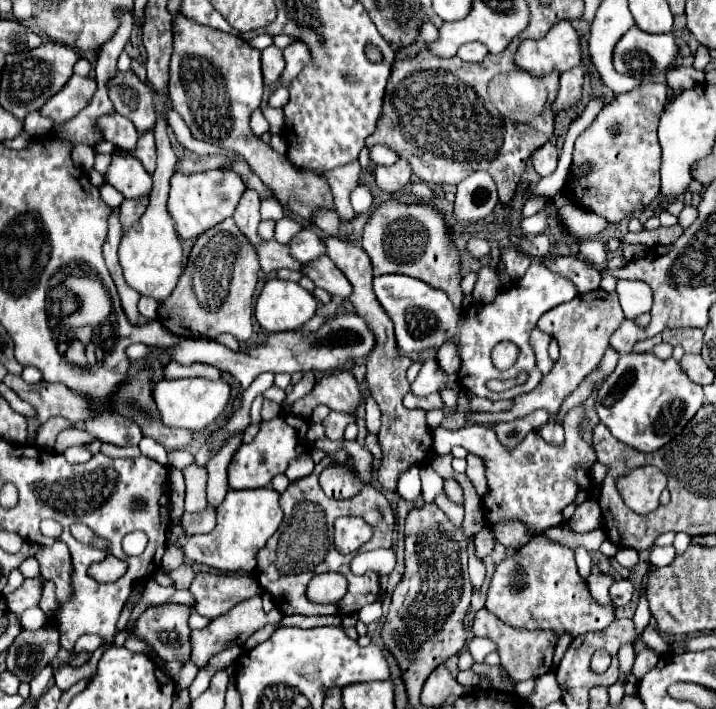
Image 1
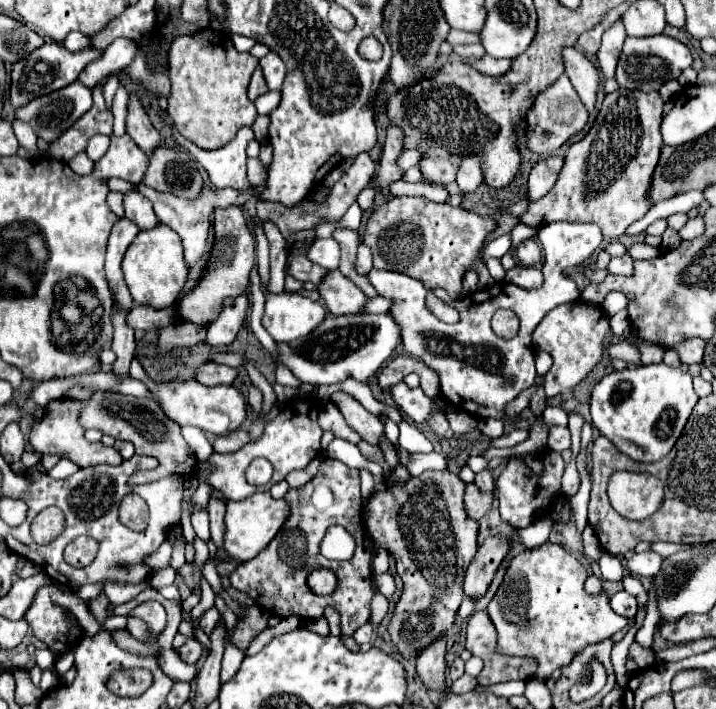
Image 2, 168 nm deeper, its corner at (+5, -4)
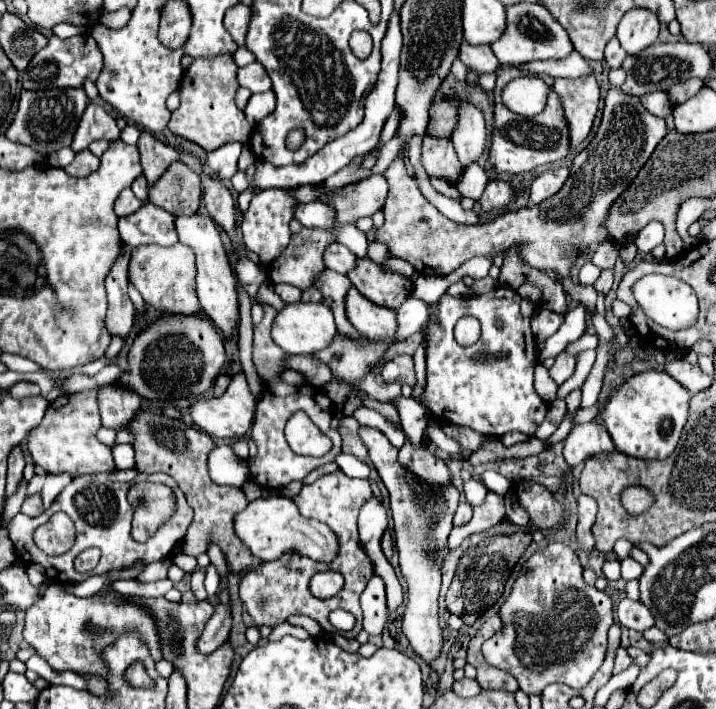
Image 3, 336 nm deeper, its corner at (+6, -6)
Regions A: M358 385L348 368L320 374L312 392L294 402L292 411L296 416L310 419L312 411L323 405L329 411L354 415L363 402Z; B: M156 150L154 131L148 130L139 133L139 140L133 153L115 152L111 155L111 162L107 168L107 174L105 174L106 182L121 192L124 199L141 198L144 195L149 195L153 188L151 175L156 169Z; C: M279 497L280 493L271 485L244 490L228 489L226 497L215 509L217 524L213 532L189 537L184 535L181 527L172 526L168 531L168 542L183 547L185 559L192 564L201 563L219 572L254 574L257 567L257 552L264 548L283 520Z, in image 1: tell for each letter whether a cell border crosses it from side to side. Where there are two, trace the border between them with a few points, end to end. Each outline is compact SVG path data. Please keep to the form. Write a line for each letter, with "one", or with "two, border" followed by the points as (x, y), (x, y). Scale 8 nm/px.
A: one
B: two, border (133, 153), (141, 164), (150, 175)
C: one

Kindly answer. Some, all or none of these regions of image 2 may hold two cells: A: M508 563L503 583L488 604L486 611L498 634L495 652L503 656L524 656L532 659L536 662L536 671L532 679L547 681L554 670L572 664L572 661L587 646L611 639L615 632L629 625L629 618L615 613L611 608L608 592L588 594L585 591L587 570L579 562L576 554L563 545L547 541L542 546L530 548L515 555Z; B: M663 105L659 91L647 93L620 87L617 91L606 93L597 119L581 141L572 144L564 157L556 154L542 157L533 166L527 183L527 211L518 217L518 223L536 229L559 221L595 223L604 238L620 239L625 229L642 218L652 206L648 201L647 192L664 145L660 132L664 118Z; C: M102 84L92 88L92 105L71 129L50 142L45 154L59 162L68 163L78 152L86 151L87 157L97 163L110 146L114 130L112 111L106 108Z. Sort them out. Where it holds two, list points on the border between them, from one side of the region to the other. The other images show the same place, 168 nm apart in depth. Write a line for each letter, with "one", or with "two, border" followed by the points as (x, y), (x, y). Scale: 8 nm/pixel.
A: one
B: two, border (564, 157), (562, 168), (549, 191), (539, 199), (529, 201)
C: two, border (109, 137), (105, 134), (95, 133), (87, 141), (86, 150)

